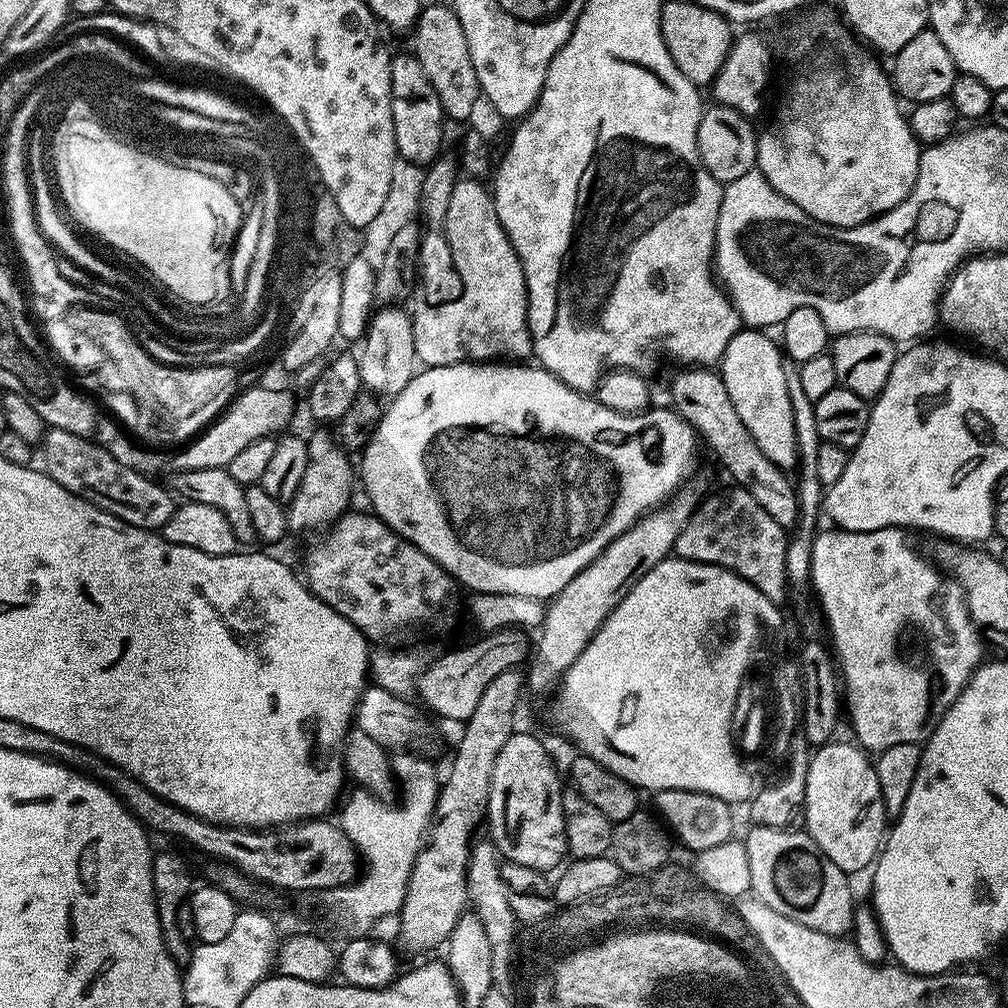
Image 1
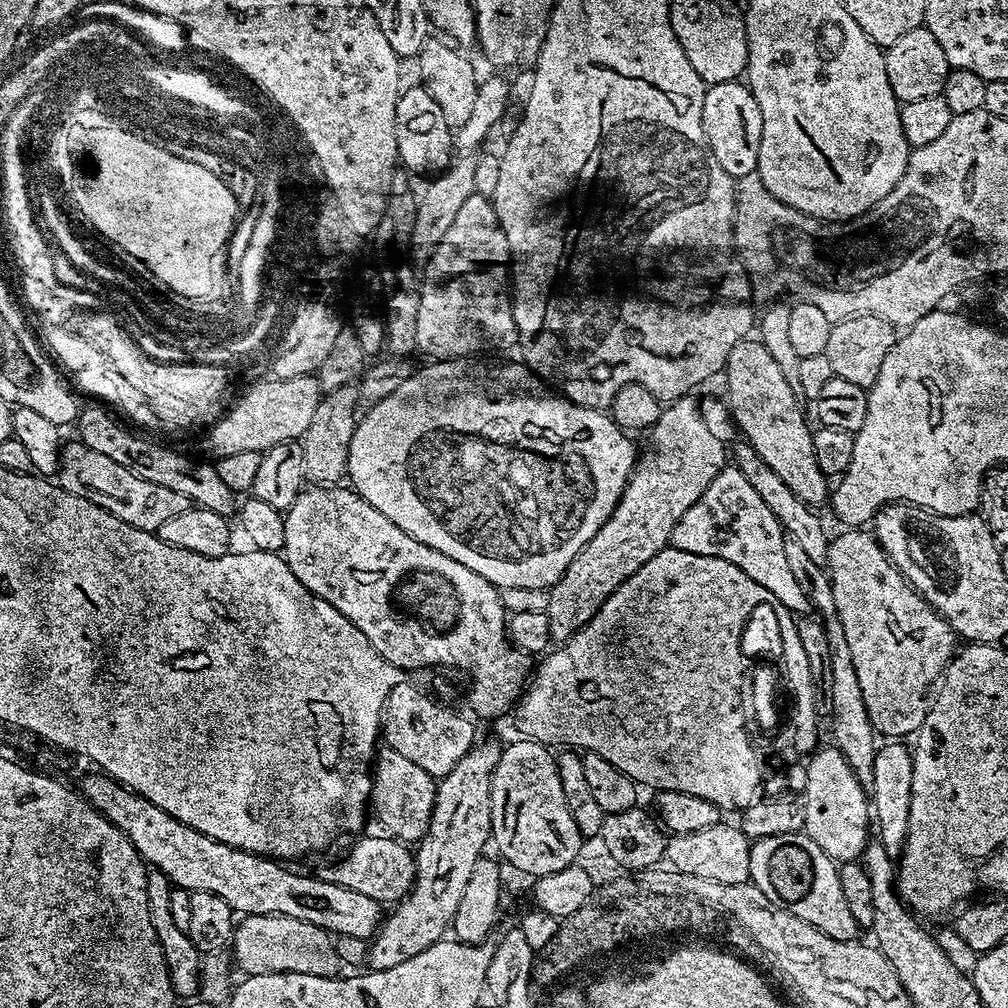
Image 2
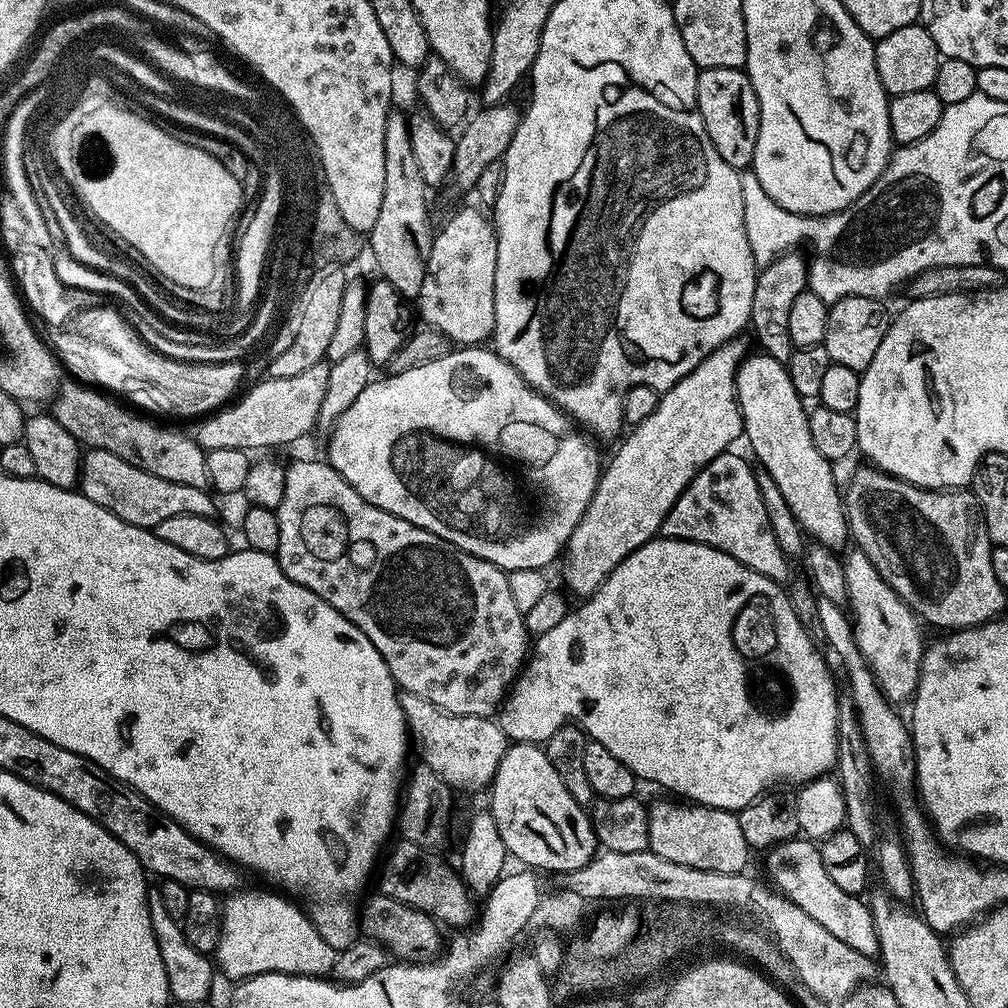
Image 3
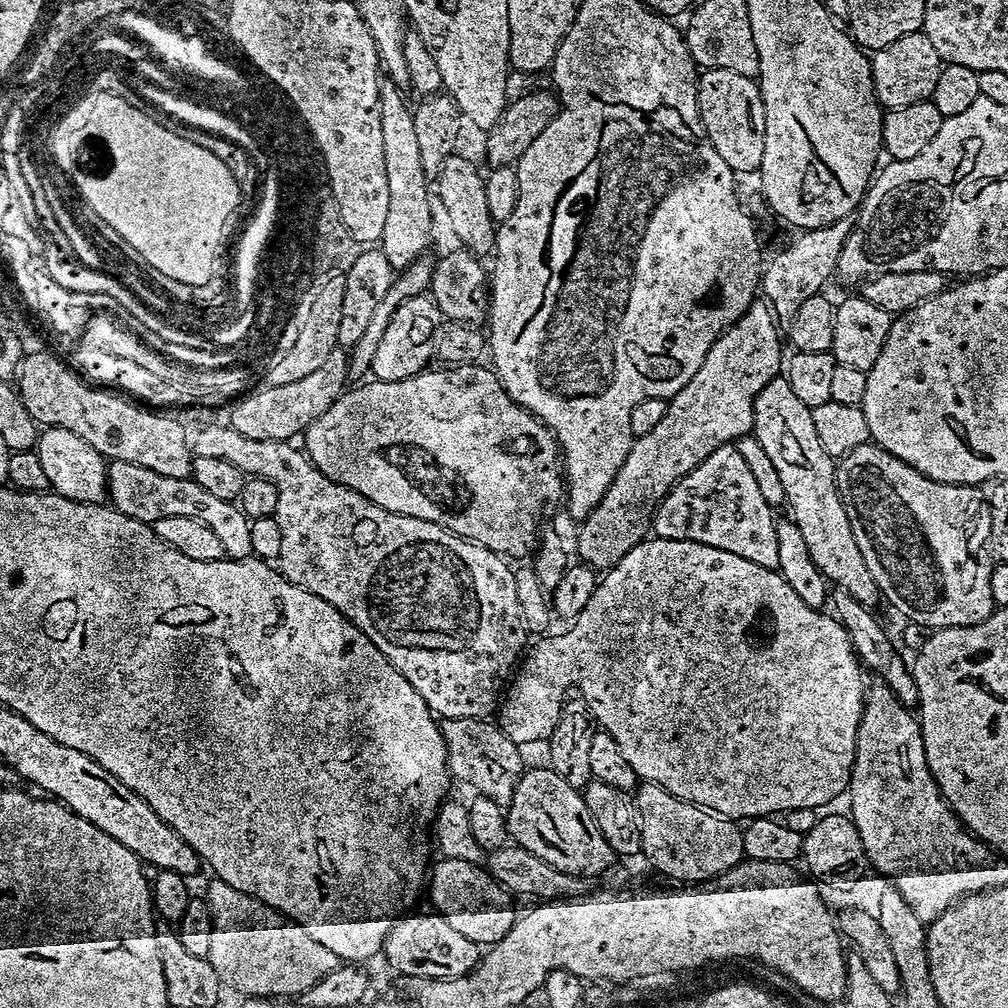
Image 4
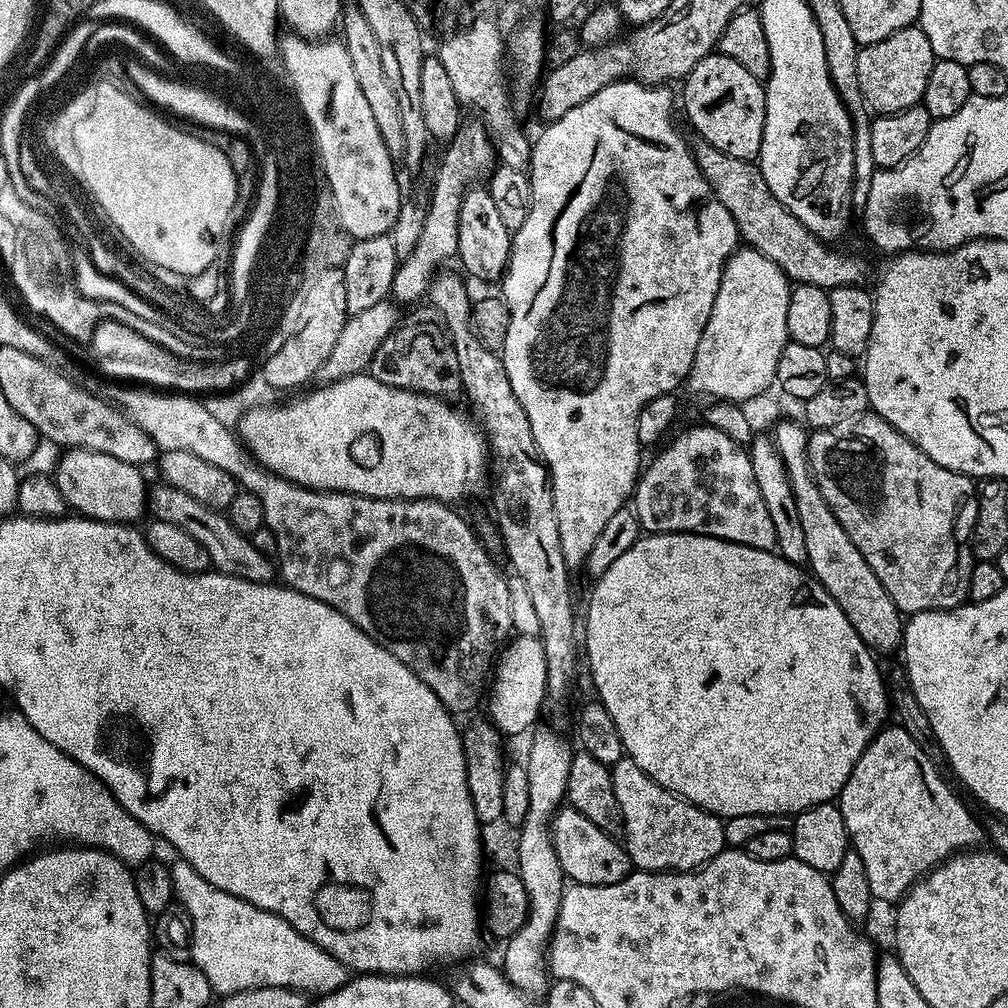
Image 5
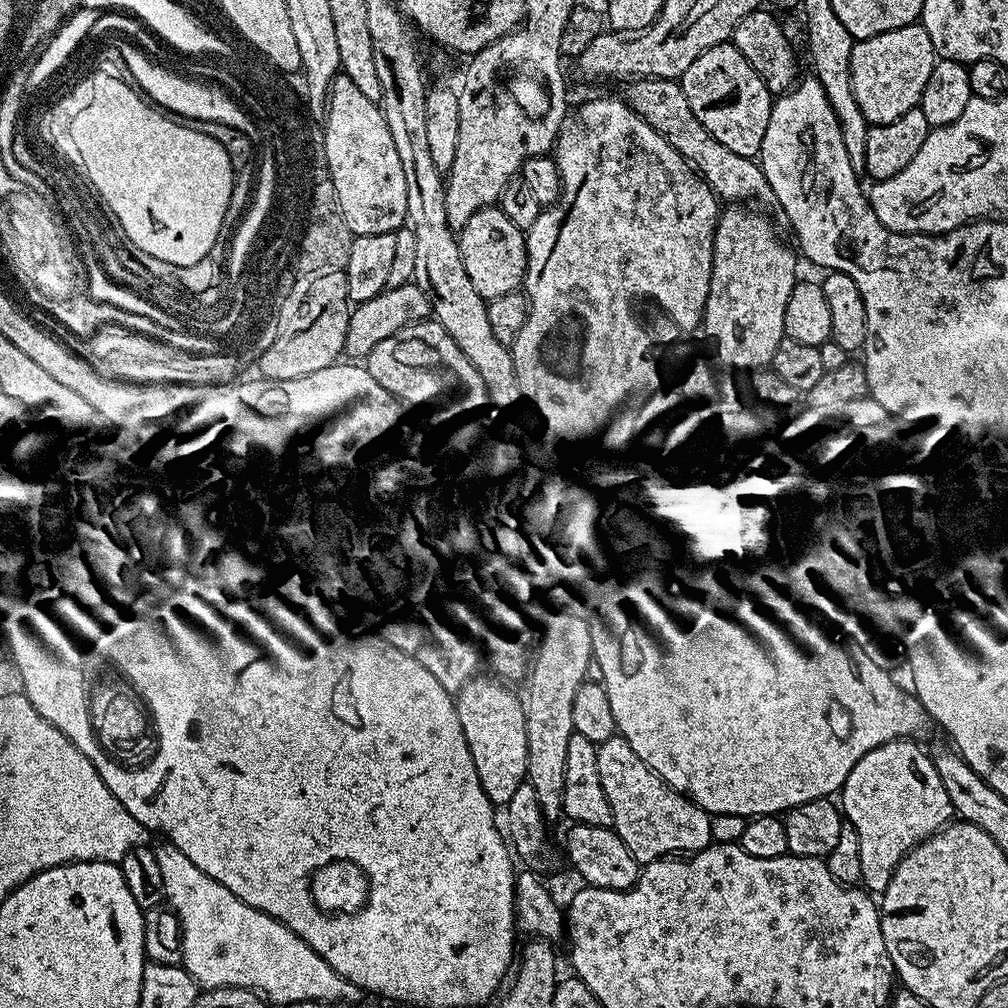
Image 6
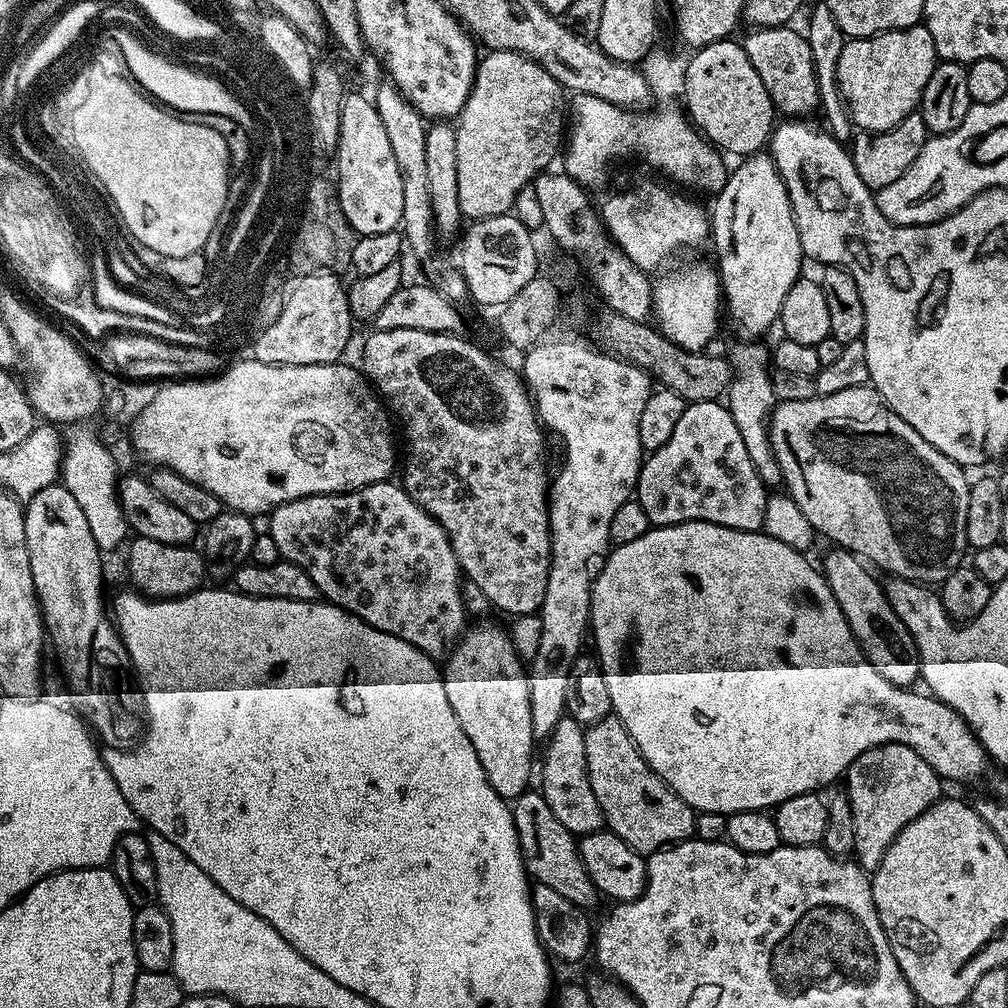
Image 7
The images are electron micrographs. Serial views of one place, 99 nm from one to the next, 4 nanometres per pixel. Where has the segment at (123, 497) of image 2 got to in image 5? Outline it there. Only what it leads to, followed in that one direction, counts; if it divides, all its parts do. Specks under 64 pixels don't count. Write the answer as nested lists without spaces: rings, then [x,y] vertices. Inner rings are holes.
[[[160,482],[157,485],[157,488],[153,487],[148,493],[147,511],[152,512],[155,519],[170,522],[173,526],[186,530],[186,534],[190,534],[196,541],[202,542],[202,546],[206,546],[206,554],[210,554],[215,571],[259,584],[267,584],[277,579],[277,565],[269,557],[254,550],[251,539],[237,530],[223,511],[206,506],[198,502],[198,498],[190,498],[190,494],[174,490],[174,486],[169,484]]]

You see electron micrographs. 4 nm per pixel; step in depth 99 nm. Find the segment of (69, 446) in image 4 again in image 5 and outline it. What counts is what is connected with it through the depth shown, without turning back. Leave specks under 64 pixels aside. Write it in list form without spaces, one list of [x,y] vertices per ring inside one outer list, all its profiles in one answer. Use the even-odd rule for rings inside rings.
[[[70,448],[63,453],[64,457],[56,464],[54,479],[58,490],[62,490],[62,498],[73,513],[90,520],[105,520],[111,524],[131,524],[137,523],[136,519],[140,515],[145,515],[148,507],[149,485],[144,485],[144,476],[137,465],[130,462],[118,462],[118,458],[110,458],[110,454],[102,454],[94,450],[85,448]]]

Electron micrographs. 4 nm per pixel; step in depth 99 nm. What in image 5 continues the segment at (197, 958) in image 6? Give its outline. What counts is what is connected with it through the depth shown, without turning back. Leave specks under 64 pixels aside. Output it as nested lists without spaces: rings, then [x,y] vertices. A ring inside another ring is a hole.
[[[177,859],[175,863],[171,865],[174,896],[190,914],[192,923],[191,963],[206,974],[213,993],[229,996],[238,990],[278,986],[297,988],[305,994],[323,994],[348,983],[350,969],[294,930],[290,922],[218,890],[185,860]]]

